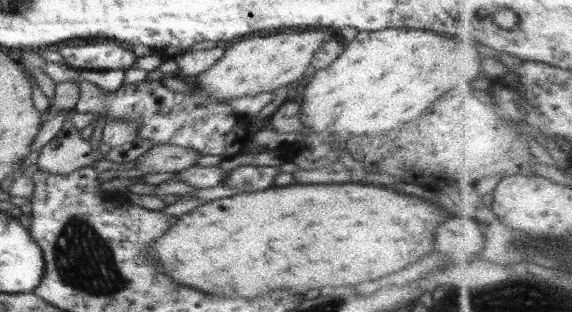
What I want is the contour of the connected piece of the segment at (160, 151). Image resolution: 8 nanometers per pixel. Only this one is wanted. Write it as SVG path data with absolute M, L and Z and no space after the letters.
M155 145L137 159L135 168L150 172L177 172L192 167L204 154L192 148L183 148L175 145Z

